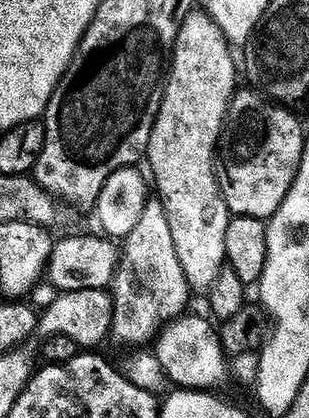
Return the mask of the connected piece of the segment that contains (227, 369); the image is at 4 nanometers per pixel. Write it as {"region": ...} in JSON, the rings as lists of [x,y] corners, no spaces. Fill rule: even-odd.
{"region":[[[192,313],[186,314],[175,323],[169,324],[155,340],[155,354],[162,369],[165,371],[168,382],[180,385],[182,388],[193,388],[198,391],[221,389],[225,378],[231,375],[231,367],[227,362],[225,350],[221,348],[219,331],[212,327],[205,319],[200,319]]]}

